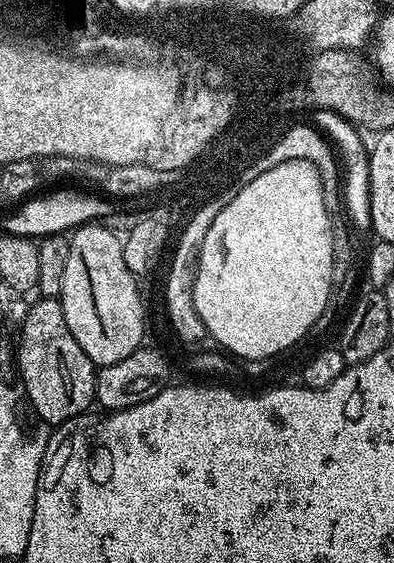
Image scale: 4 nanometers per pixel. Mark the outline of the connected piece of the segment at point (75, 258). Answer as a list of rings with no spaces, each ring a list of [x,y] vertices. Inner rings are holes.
[[[90,222],[86,226],[76,227],[69,235],[71,244],[69,245],[69,258],[65,264],[65,281],[63,282],[63,293],[61,302],[63,304],[63,312],[65,313],[65,325],[69,325],[69,333],[73,333],[73,337],[77,341],[77,345],[81,345],[81,349],[85,349],[85,353],[95,364],[96,368],[108,367],[117,361],[121,361],[125,357],[129,357],[129,353],[133,353],[144,342],[143,339],[143,299],[139,296],[139,287],[135,284],[137,280],[136,272],[130,271],[125,265],[125,257],[123,256],[123,245],[119,241],[119,236],[115,232],[110,231],[105,225],[98,222]]]

